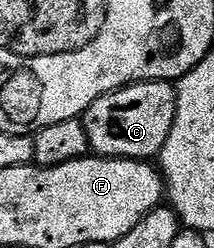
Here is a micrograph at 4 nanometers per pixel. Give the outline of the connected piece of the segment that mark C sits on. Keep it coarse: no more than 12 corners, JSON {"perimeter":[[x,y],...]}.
{"perimeter":[[135,82],[82,118],[99,158],[157,159],[177,89]]}

